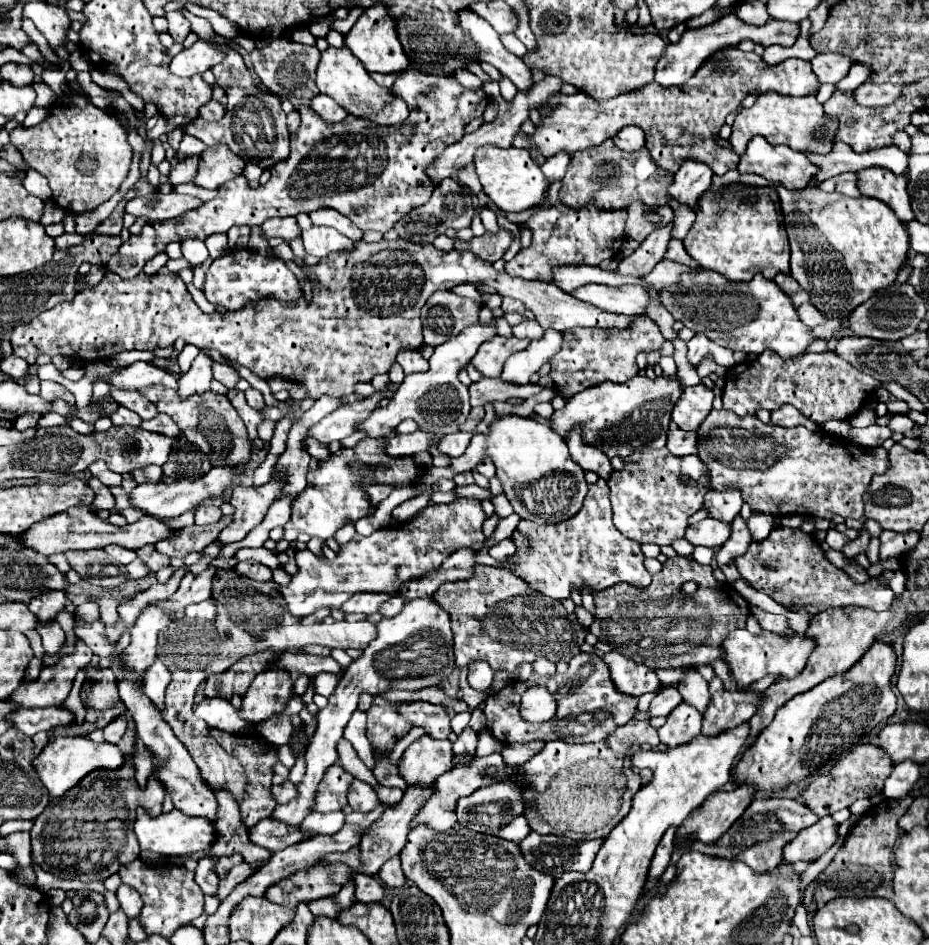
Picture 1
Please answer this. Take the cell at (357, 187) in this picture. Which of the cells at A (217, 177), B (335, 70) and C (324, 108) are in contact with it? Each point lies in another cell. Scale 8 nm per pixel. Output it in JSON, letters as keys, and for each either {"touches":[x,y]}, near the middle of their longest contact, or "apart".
{"A":{"touches":[228,181]},"B":{"touches":[373,120]},"C":{"touches":[324,118]}}

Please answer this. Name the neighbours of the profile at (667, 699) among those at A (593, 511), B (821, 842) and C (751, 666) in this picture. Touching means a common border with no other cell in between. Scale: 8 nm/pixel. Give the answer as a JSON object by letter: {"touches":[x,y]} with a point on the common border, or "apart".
{"A":"apart","B":"apart","C":"apart"}

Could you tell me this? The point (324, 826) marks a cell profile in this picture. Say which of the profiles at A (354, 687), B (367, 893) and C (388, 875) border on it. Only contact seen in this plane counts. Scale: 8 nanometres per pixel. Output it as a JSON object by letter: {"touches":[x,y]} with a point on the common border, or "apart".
{"A":{"touches":[305,817]},"B":"apart","C":"apart"}

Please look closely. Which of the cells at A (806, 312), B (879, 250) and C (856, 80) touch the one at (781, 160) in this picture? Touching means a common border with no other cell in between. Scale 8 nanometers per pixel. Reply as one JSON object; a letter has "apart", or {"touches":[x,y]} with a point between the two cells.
{"A":"apart","B":{"touches":[791,189]},"C":"apart"}

